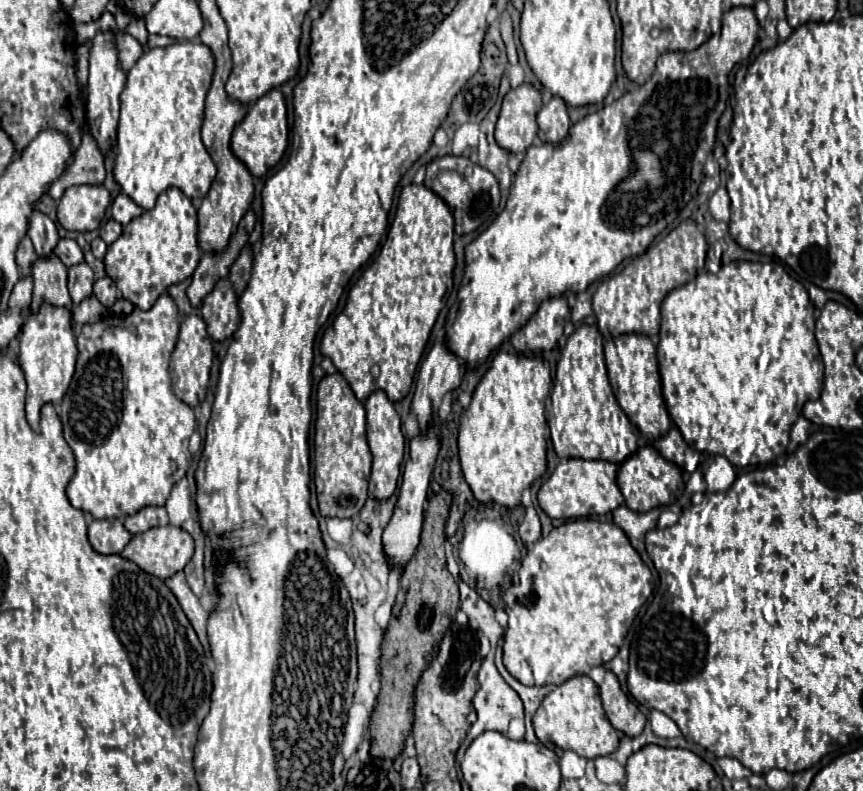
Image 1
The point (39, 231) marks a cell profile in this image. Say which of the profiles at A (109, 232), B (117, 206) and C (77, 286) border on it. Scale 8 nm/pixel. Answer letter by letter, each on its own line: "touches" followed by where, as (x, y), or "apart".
A: apart
B: apart
C: apart

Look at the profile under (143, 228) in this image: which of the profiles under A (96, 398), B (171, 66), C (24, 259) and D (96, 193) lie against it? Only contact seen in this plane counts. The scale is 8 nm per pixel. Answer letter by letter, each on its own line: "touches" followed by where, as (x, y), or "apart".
A: touches (152, 305)
B: touches (164, 191)
C: apart
D: apart

